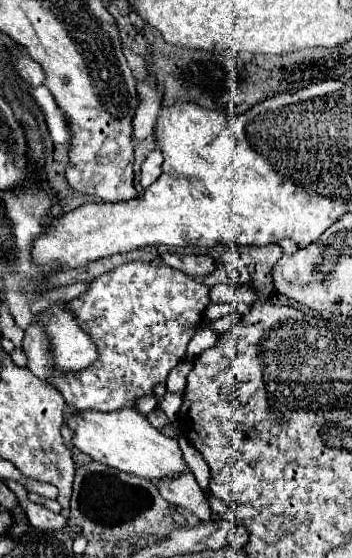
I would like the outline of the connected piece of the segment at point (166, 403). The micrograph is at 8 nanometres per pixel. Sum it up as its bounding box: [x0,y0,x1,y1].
[159,393,181,421]

